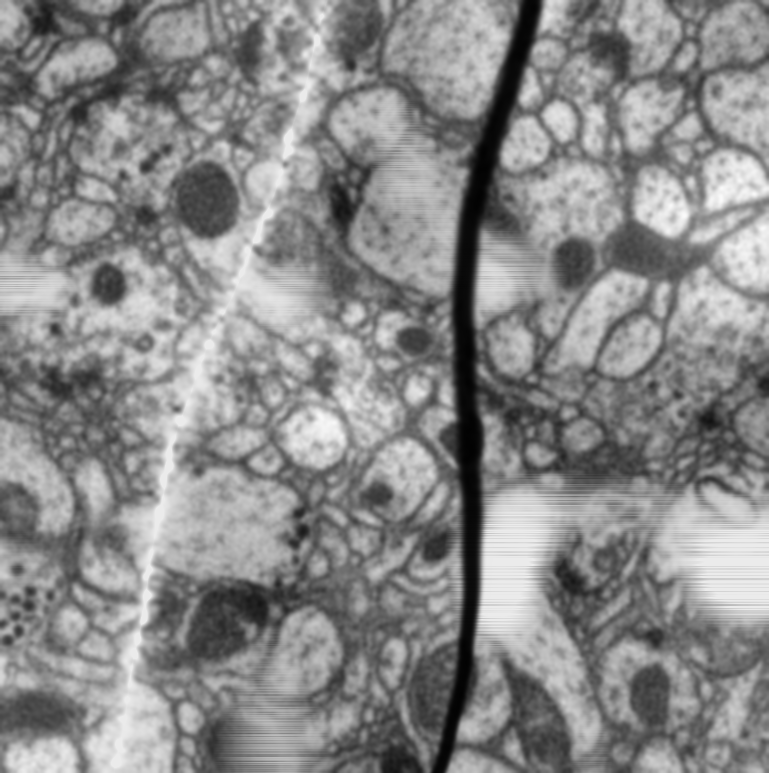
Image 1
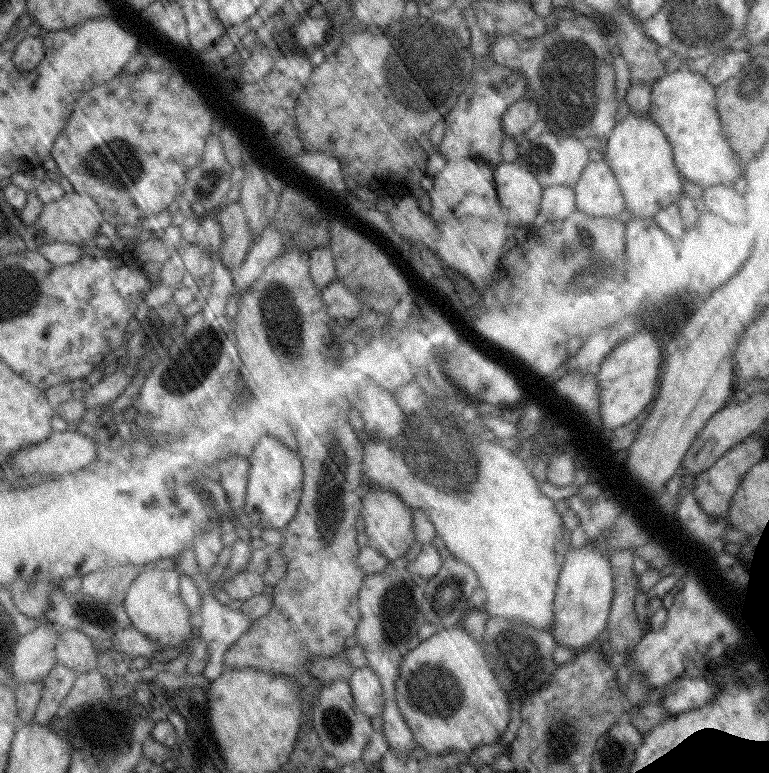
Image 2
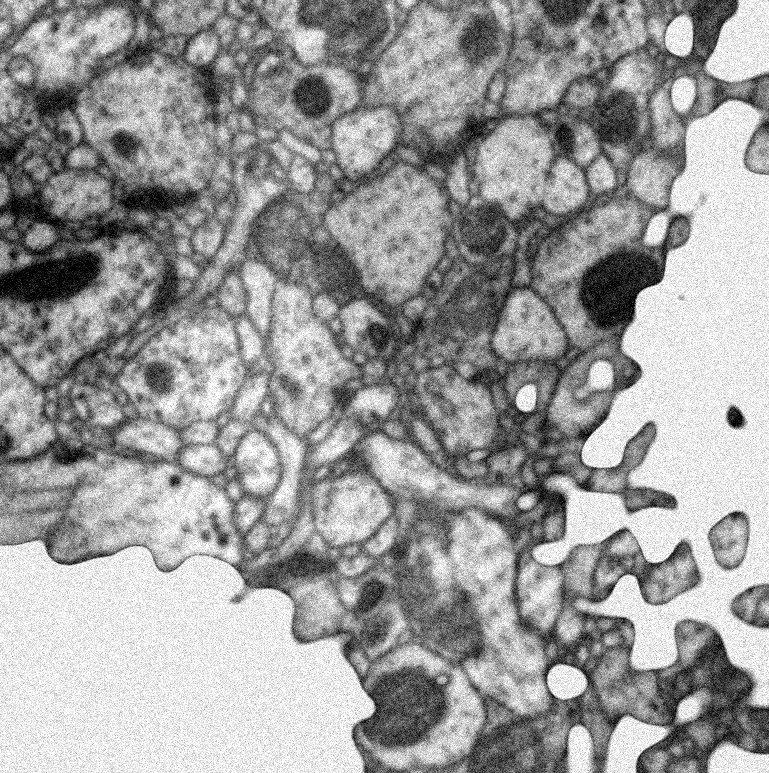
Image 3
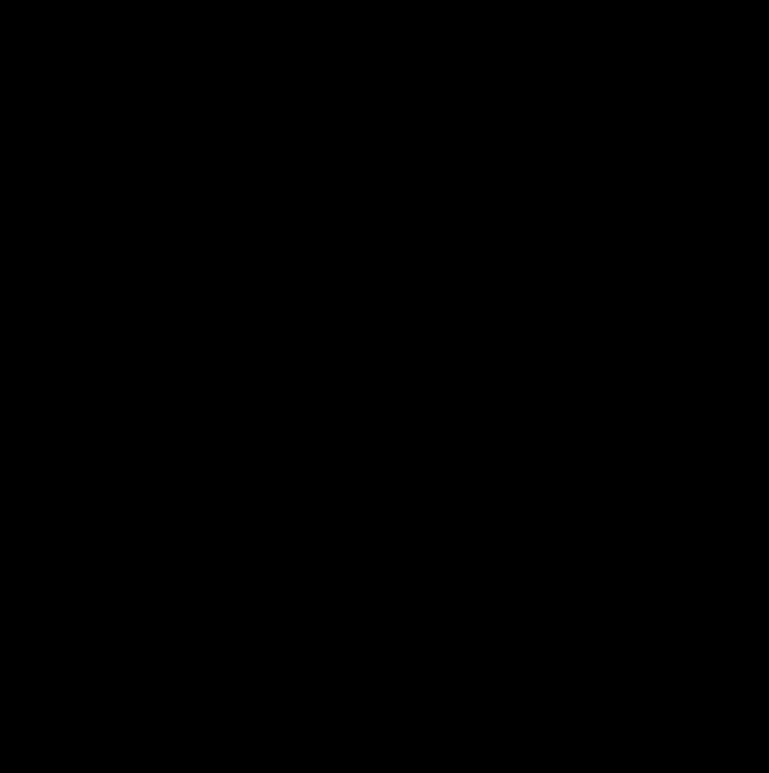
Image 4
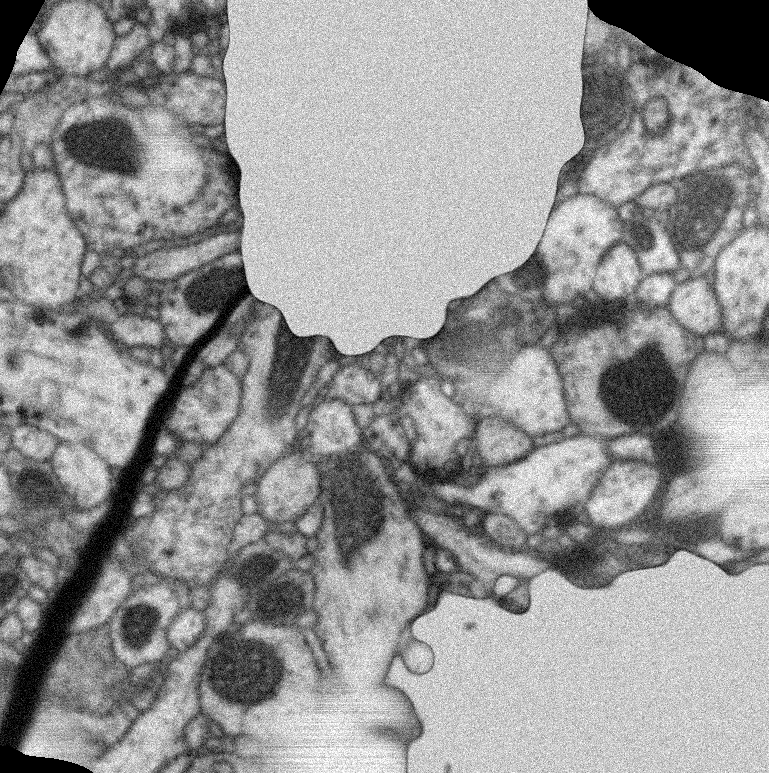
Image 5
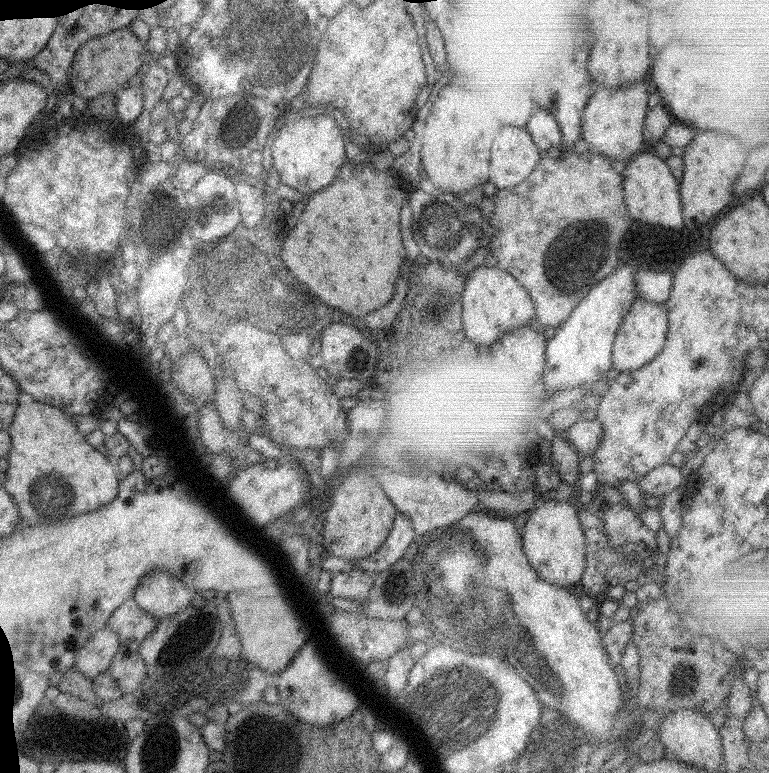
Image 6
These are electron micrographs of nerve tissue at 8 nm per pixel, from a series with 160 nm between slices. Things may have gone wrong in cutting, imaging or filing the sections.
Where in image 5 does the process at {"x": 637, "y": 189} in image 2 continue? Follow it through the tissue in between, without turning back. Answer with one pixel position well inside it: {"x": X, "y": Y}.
{"x": 747, "y": 275}

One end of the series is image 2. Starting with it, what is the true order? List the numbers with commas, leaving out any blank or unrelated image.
2, 5, 3, 6, 1

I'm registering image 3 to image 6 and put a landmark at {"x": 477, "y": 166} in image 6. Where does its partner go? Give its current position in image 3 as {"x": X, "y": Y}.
{"x": 531, "y": 184}

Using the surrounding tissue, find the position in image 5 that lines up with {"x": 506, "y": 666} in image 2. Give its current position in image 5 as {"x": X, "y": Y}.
{"x": 318, "y": 686}

